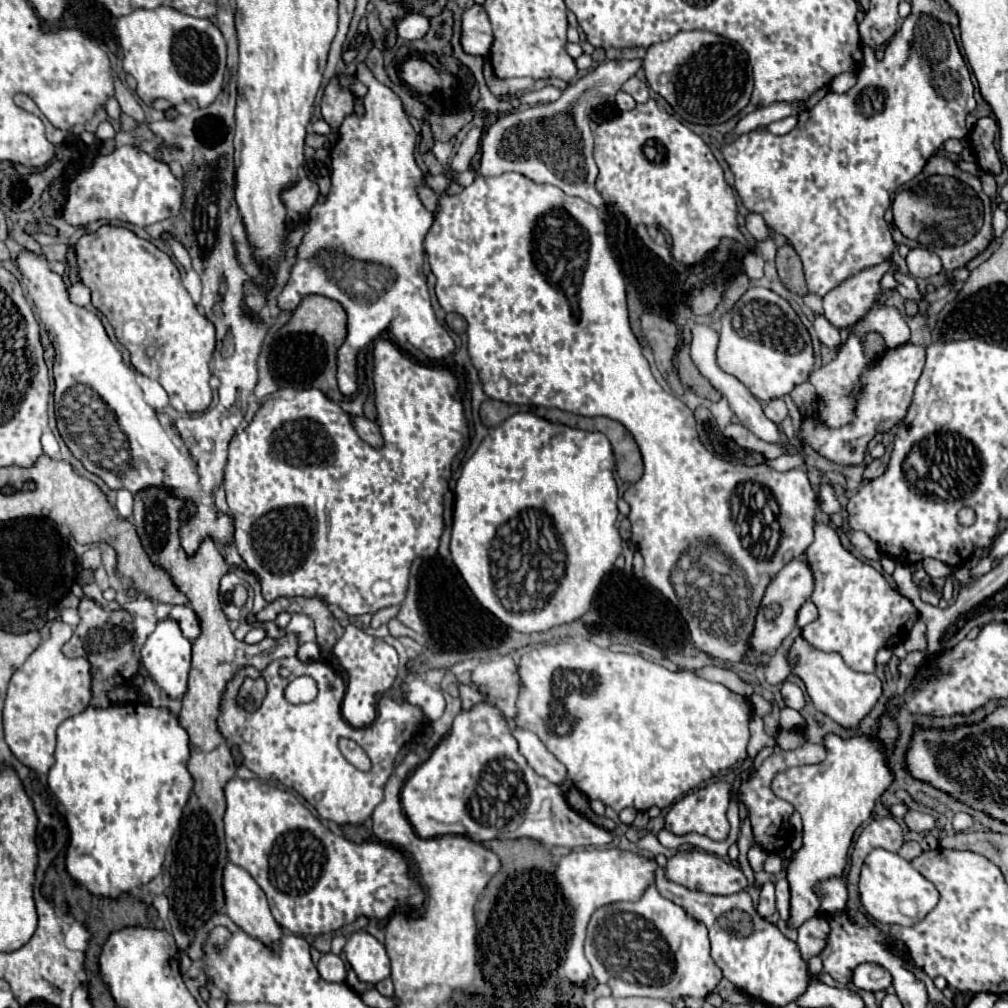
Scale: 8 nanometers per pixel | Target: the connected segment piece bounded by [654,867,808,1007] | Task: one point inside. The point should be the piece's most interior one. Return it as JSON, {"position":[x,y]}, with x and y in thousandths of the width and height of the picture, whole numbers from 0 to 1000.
{"position":[755,955]}

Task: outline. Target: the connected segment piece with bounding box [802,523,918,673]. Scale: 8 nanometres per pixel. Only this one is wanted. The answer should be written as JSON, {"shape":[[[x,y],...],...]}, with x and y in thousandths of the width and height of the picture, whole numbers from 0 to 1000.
{"shape":[[[810,519],[808,531],[808,539],[800,545],[800,553],[810,576],[804,594],[813,610],[796,624],[796,632],[806,644],[835,650],[843,664],[867,668],[869,648],[875,642],[887,642],[901,632],[905,620],[911,616],[911,604],[903,594],[883,582],[875,568],[839,547],[829,525]]]}

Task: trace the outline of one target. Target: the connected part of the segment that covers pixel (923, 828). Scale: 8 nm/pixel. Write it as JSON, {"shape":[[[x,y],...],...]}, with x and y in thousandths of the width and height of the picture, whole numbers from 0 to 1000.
{"shape":[[[901,805],[897,809],[897,816],[903,824],[909,824],[909,826],[919,826],[919,824],[925,824],[927,818],[929,818],[929,813],[921,807],[913,807],[913,805]]]}

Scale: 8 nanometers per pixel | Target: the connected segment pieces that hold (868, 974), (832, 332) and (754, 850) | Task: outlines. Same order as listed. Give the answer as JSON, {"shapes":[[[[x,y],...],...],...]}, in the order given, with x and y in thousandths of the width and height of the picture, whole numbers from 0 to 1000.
{"shapes":[[[[857,955],[847,961],[845,975],[857,983],[873,983],[873,981],[881,981],[885,977],[885,967],[881,961],[877,961],[873,957]]],[[[808,313],[808,326],[817,342],[831,346],[831,342],[835,340],[831,326],[827,322],[823,322],[823,318],[817,313]]],[[[748,836],[748,838],[744,840],[744,844],[742,844],[742,854],[744,854],[744,858],[746,858],[748,864],[754,864],[754,862],[756,862],[760,850],[762,850],[762,846],[760,846],[752,836]]]]}

